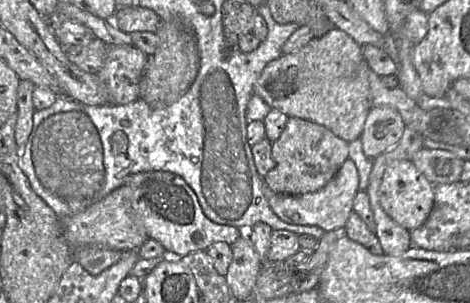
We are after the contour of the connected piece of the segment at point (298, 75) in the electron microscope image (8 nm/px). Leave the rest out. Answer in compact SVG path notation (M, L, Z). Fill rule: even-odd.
M333 27L324 35L311 40L300 50L289 54L282 54L280 57L269 62L263 69L256 82L254 83L253 95L260 96L271 107L271 109L279 110L280 112L286 114L288 117L297 117L313 121L317 124L320 124L328 128L336 136L344 139L345 141L351 142L360 139L367 115L369 113L370 108L372 107L370 104L370 71L371 69L369 68L366 60L363 57L362 46L358 44L352 37L350 37L344 31Z

